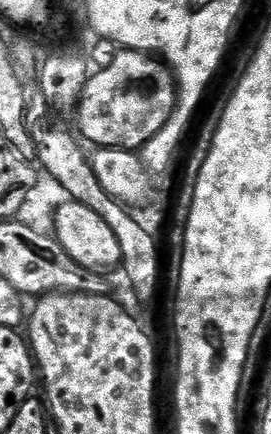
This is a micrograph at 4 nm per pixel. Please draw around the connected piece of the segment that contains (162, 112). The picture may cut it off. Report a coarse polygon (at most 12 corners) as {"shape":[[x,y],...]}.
{"shape":[[123,48],[88,77],[84,143],[139,152],[165,128],[175,75]]}

